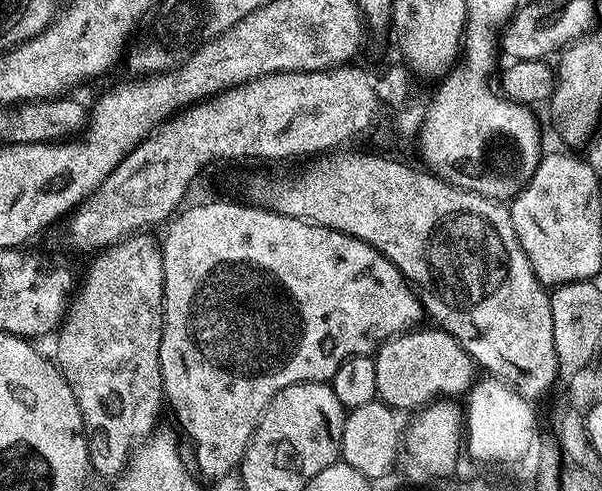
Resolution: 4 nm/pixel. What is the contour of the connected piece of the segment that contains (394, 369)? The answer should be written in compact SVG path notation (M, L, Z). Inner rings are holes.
M439 329L424 330L407 332L388 340L375 354L377 398L393 410L419 408L441 396L440 393L446 393L448 397L465 394L473 382L474 365L456 339Z

